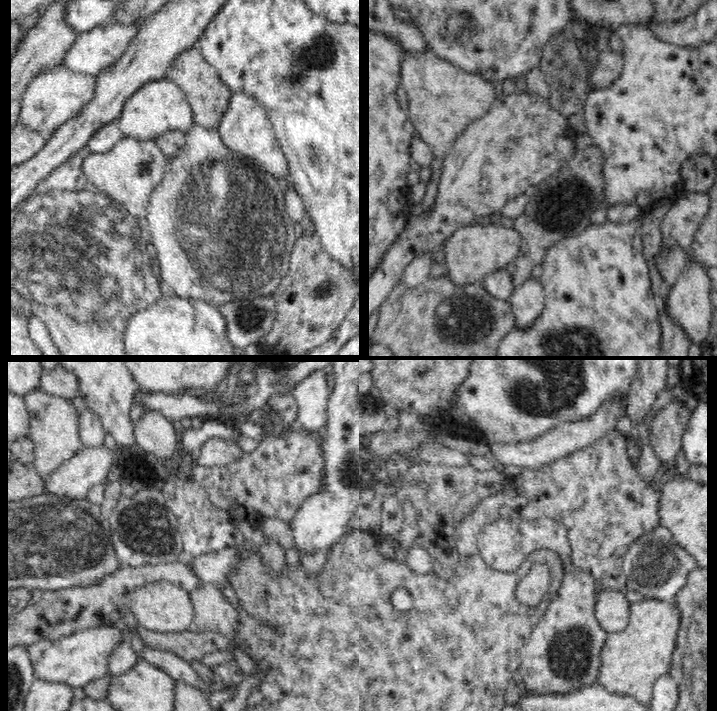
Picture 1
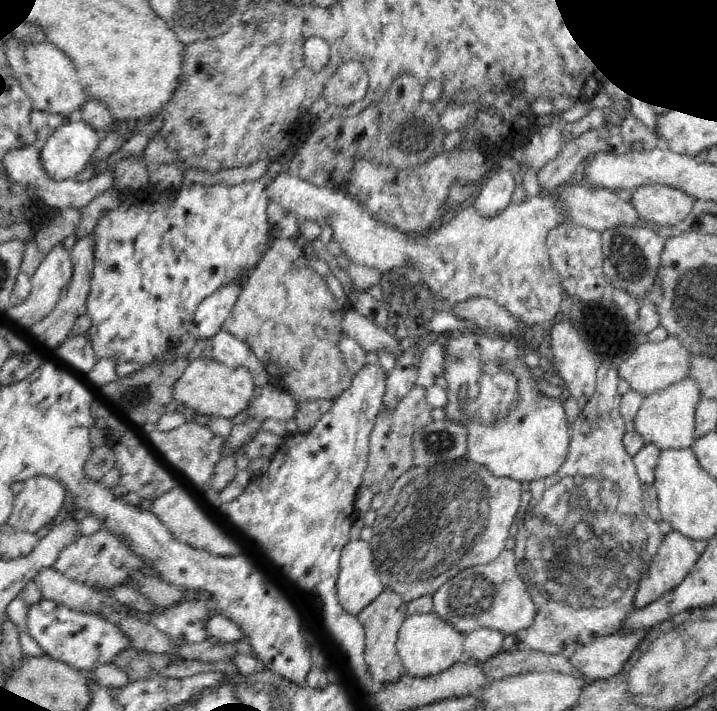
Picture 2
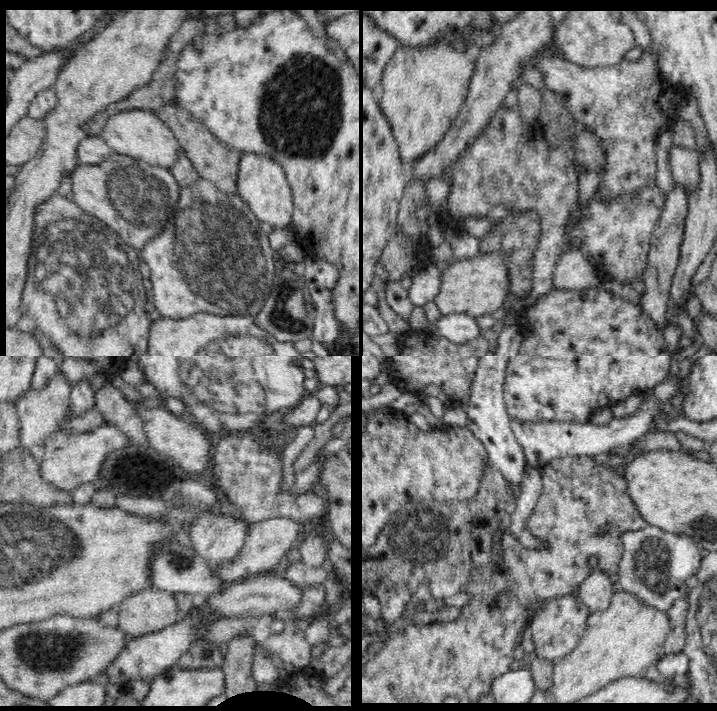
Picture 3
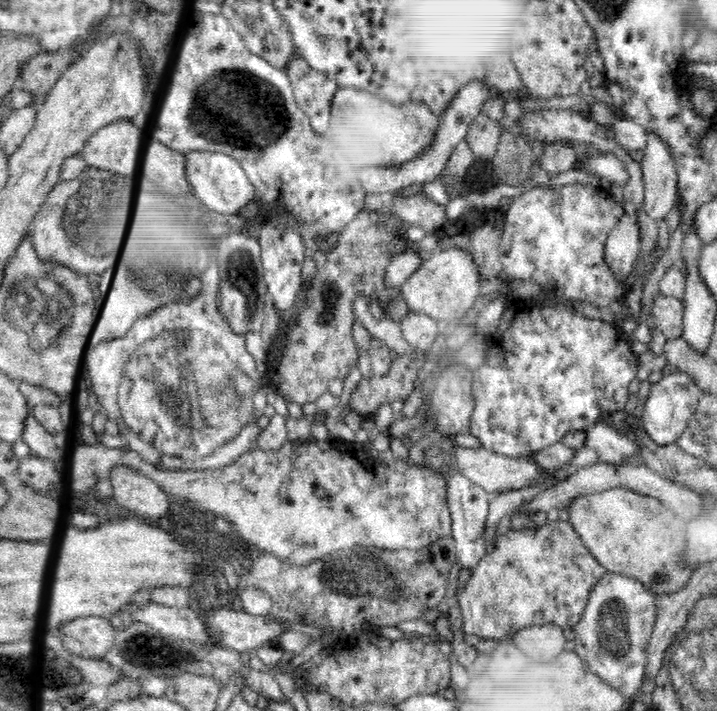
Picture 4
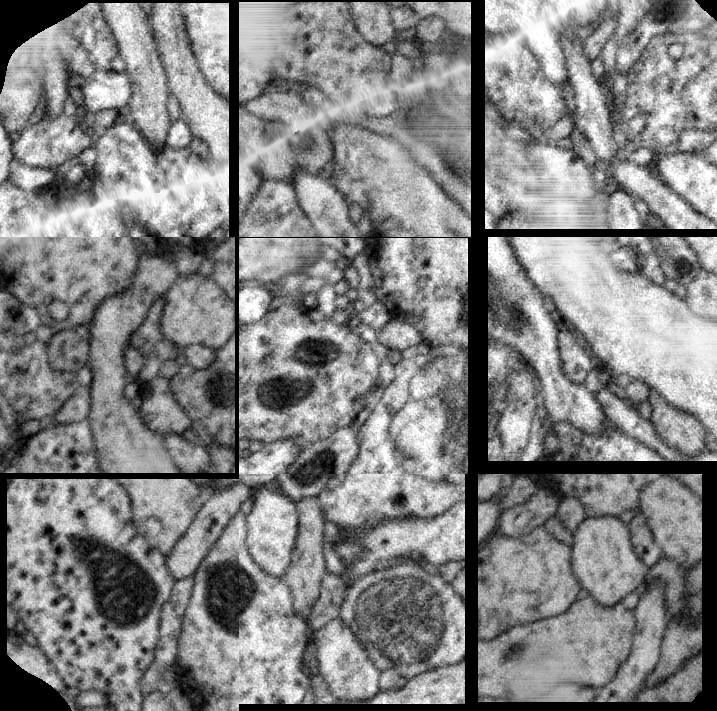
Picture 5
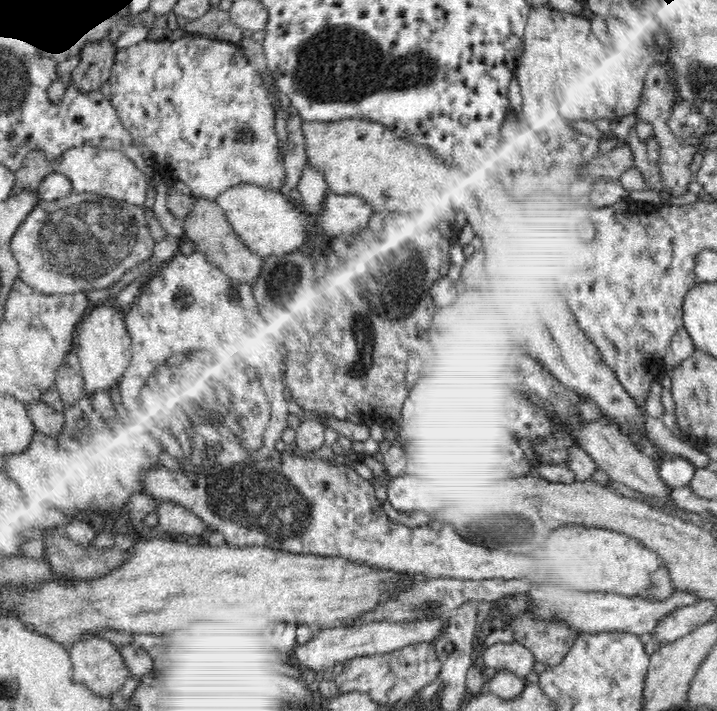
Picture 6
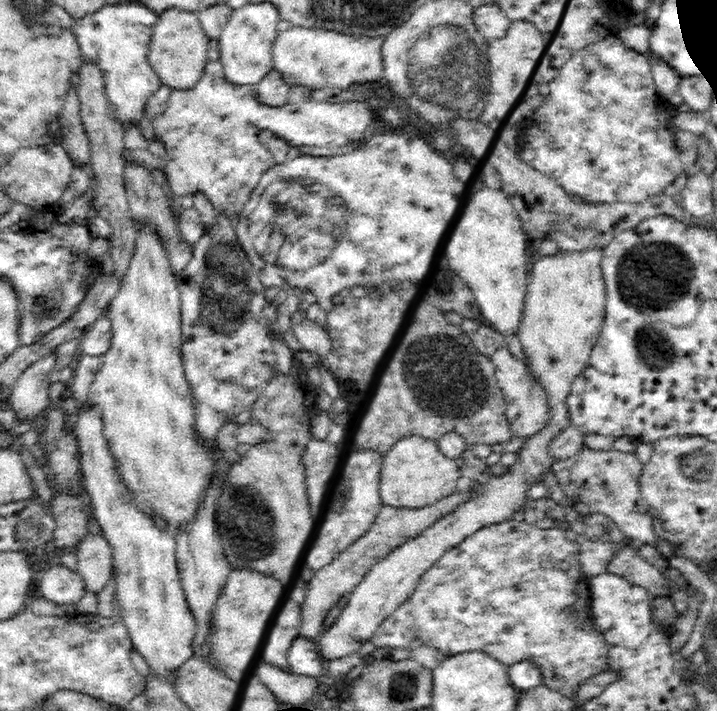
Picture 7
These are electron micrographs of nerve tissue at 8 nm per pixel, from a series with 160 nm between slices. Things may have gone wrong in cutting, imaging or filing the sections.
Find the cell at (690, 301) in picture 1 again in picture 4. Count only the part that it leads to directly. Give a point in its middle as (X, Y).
(658, 176)

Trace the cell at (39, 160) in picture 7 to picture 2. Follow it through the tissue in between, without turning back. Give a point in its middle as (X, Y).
(661, 204)

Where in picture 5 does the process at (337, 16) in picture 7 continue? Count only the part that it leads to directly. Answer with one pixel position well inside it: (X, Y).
(587, 643)

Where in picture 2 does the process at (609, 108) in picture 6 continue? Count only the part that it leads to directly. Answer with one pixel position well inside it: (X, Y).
(39, 501)

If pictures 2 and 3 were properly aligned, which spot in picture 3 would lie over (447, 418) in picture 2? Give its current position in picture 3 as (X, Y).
(272, 345)

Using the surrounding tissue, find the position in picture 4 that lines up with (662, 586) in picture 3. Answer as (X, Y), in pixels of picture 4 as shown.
(619, 638)

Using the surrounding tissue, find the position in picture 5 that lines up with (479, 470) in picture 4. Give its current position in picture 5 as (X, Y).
(301, 172)

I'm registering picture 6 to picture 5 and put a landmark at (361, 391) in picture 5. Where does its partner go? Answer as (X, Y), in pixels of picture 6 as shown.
(296, 372)

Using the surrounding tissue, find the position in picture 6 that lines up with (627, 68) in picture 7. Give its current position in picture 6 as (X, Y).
(140, 65)

